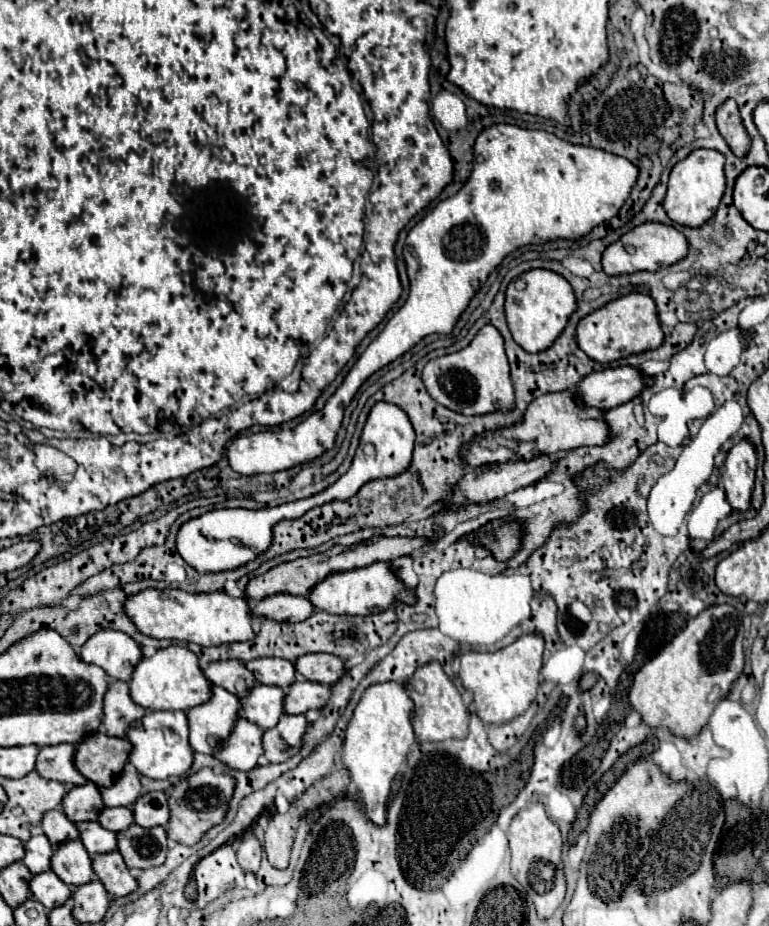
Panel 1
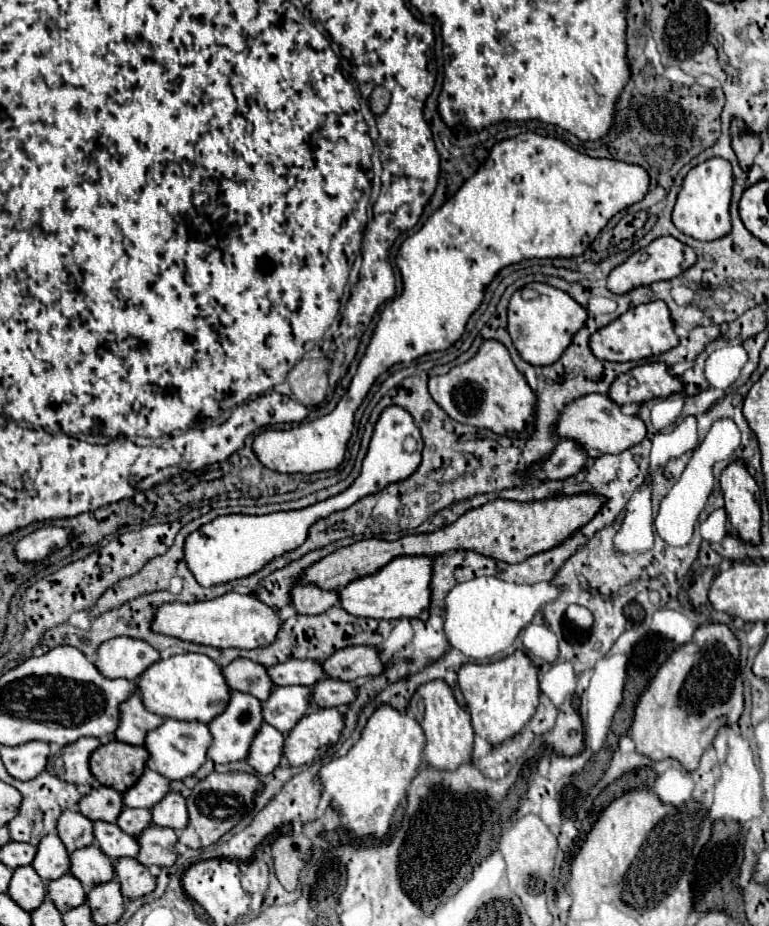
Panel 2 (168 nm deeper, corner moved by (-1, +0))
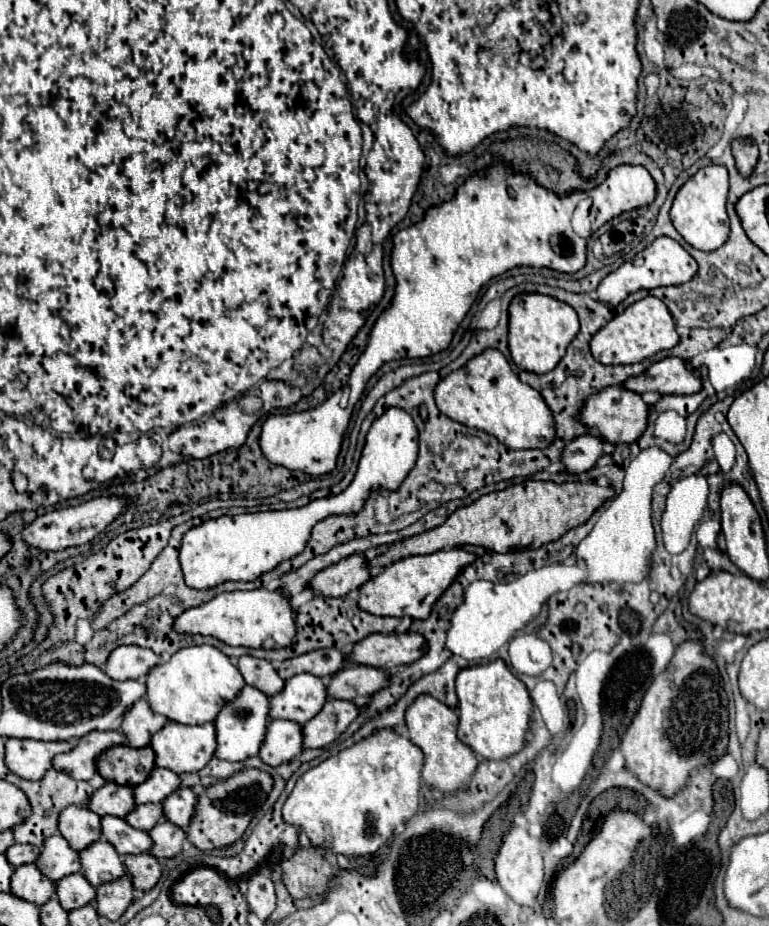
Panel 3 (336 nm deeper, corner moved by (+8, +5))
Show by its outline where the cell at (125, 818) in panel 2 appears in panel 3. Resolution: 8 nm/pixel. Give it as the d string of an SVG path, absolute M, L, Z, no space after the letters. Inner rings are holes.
M140 804L134 812L130 812L126 816L126 822L134 828L140 828L140 830L150 830L160 820L164 820L162 804Z

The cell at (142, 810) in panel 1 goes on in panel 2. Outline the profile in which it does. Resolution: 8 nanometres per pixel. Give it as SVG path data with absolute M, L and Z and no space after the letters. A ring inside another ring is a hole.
M169 791L159 805L151 807L153 823L157 827L169 827L169 829L183 829L187 825L187 807L181 793Z

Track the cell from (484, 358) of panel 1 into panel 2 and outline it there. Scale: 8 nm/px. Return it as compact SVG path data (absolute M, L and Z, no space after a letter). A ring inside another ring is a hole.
M487 339L483 341L483 345L479 347L479 351L463 365L453 367L449 373L445 375L437 375L429 379L429 393L433 397L433 401L455 421L459 423L467 423L467 425L475 425L475 427L485 427L491 429L495 433L507 435L509 431L513 433L523 433L533 425L533 409L535 409L535 395L531 391L531 387L527 385L525 377L517 371L507 347L495 339Z

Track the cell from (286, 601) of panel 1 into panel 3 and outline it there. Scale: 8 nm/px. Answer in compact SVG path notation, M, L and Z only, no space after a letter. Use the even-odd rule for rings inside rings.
M352 554L338 564L318 572L310 582L310 588L322 596L346 596L348 592L360 588L372 578L370 568L366 568L366 554Z

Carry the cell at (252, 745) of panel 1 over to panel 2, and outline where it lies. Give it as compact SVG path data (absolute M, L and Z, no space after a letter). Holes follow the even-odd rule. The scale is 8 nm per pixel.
M263 723L263 729L259 729L259 737L251 741L251 753L247 755L247 763L259 773L271 773L283 755L283 733L271 727L269 723Z

